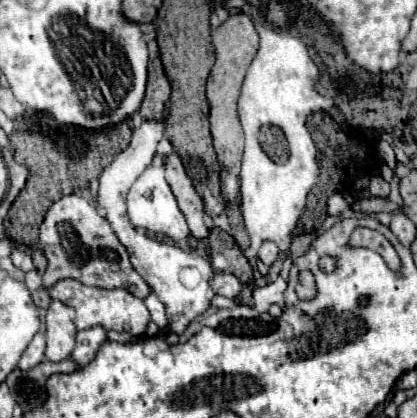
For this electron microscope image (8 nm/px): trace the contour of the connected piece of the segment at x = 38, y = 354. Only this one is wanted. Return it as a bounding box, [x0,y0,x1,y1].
[18,333,46,371]

